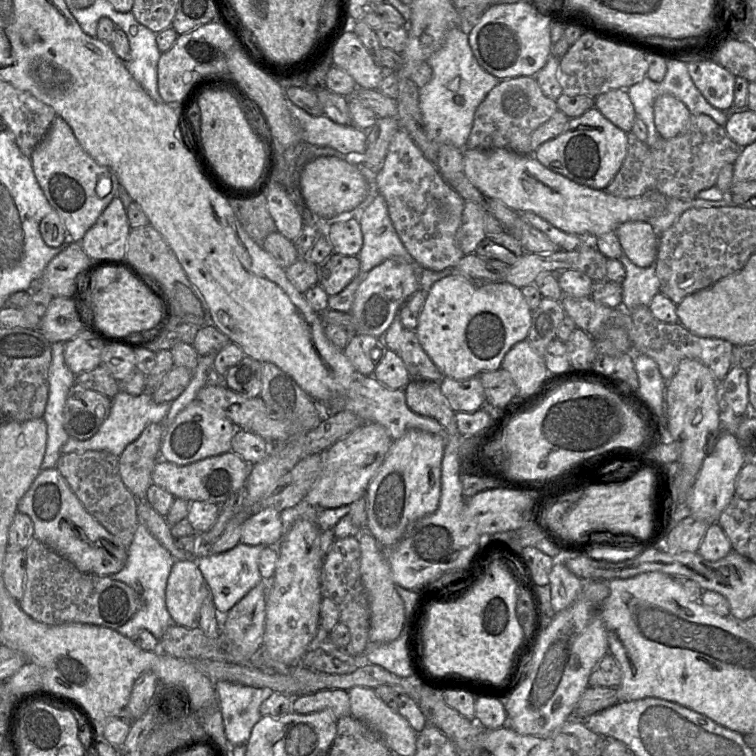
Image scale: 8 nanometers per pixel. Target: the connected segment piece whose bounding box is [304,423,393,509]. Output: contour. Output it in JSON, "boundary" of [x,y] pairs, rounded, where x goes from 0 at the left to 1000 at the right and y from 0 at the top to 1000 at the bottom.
{"boundary":[[[483,560],[459,577],[446,582],[423,599],[426,606],[425,627],[402,657],[402,663],[419,673],[437,673],[463,668],[483,656],[484,647],[505,615],[519,585],[511,567],[499,560]]]}

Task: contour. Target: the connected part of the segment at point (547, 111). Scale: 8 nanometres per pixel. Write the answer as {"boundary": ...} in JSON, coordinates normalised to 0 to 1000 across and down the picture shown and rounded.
{"boundary":[[[704,101],[660,106],[631,142],[615,196],[665,196],[685,204],[704,204],[701,181],[705,173],[738,147],[735,134],[724,128]]]}

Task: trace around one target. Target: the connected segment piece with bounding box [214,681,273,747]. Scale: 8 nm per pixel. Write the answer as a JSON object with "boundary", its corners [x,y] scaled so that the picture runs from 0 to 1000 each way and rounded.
{"boundary":[[[300,901],[283,905],[303,984],[306,988],[327,984],[335,962],[347,950],[344,934],[361,918],[360,911]]]}

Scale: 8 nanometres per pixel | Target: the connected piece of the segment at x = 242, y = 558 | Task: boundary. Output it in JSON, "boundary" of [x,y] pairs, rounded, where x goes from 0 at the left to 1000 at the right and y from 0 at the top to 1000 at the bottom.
{"boundary":[[[315,718],[307,726],[290,731],[278,733],[261,741],[261,747],[274,771],[278,790],[290,813],[298,813],[320,792],[333,778],[345,771],[341,738],[352,721],[327,721]]]}

